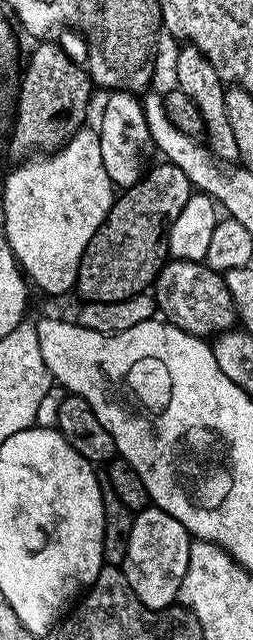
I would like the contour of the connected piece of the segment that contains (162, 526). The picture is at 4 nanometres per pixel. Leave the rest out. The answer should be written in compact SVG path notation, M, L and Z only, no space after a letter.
M154 507L140 509L135 513L133 531L129 531L129 551L121 566L129 579L129 587L150 609L169 609L176 604L181 587L181 579L185 579L185 571L189 567L189 551L192 536L184 525L166 513Z

